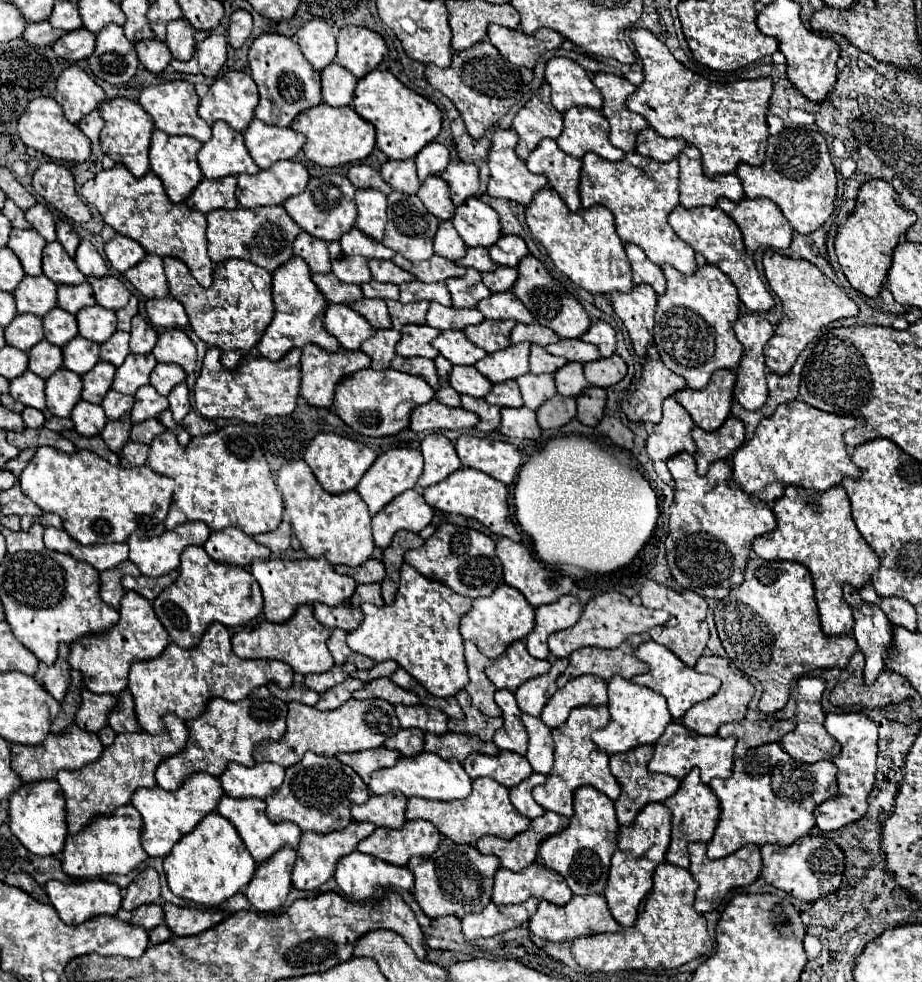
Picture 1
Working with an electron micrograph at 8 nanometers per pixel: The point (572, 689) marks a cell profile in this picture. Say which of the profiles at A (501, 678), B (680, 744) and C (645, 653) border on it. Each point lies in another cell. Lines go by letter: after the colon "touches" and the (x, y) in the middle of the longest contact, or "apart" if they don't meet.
A: apart
B: apart
C: apart

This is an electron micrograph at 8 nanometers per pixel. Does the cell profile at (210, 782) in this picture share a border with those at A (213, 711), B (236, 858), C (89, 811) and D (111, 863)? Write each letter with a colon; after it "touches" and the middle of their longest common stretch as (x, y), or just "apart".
A: touches (185, 779)
B: touches (189, 831)
C: touches (140, 787)
D: touches (141, 827)

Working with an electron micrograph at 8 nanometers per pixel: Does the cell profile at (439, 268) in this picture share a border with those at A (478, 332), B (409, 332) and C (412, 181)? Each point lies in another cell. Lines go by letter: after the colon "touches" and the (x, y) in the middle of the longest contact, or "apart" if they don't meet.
A: apart
B: apart
C: apart

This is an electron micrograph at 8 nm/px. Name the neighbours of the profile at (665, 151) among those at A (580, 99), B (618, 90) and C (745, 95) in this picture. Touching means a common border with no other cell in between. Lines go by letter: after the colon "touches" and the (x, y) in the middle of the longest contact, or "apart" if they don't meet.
A: apart
B: touches (636, 137)
C: touches (666, 137)

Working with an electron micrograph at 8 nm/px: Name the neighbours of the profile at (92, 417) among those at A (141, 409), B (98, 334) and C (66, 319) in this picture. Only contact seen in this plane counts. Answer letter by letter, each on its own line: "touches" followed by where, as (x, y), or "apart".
A: apart
B: apart
C: apart

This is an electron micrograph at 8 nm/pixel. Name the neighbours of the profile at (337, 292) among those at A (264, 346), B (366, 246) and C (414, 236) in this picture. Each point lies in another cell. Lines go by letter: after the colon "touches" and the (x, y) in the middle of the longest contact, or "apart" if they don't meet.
A: touches (318, 288)
B: apart
C: apart

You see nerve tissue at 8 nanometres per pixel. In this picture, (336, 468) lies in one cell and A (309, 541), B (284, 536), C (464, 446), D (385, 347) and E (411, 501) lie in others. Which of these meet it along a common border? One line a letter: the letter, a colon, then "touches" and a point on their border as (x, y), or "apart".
A: touches (320, 483)
B: apart
C: apart
D: apart
E: apart

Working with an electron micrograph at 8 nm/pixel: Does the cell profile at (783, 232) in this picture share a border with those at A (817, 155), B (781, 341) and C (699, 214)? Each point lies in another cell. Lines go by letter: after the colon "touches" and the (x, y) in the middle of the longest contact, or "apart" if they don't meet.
A: touches (776, 205)
B: touches (777, 250)
C: touches (736, 225)

